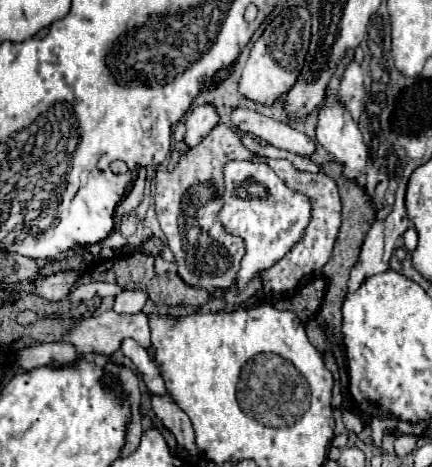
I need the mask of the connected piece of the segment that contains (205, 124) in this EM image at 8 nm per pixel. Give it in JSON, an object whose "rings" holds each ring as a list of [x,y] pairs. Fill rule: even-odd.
{"rings":[[[211,103],[193,107],[187,115],[187,121],[185,121],[185,125],[187,125],[185,141],[187,141],[187,145],[195,147],[217,123],[219,123],[219,115],[217,115],[217,111]]]}

